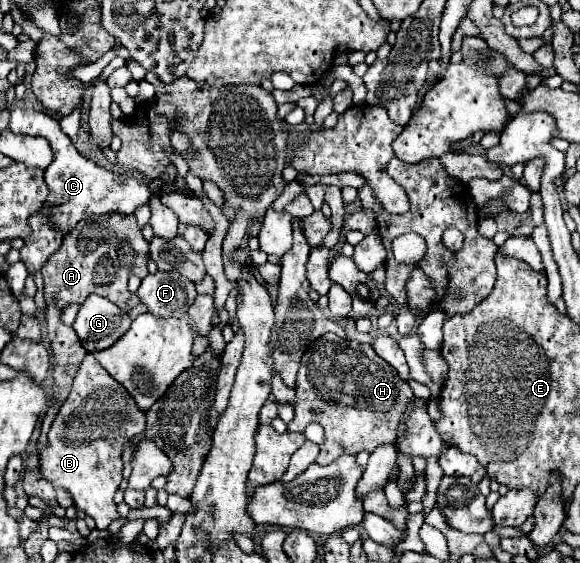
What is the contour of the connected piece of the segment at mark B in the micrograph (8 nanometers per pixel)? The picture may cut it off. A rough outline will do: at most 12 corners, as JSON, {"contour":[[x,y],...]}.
{"contour":[[88,353],[40,473],[96,529],[120,517],[144,411]]}

